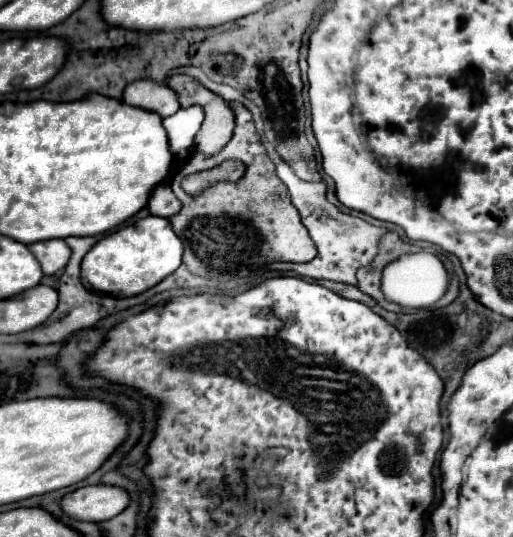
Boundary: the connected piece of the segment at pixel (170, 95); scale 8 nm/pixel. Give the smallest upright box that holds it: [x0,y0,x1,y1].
[122,78,180,118]

